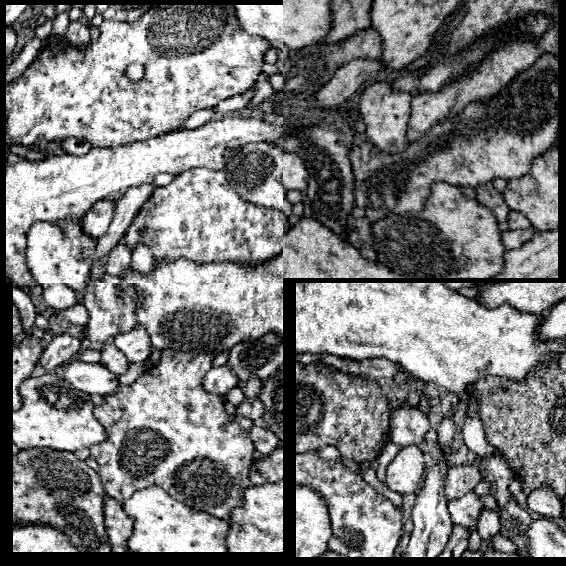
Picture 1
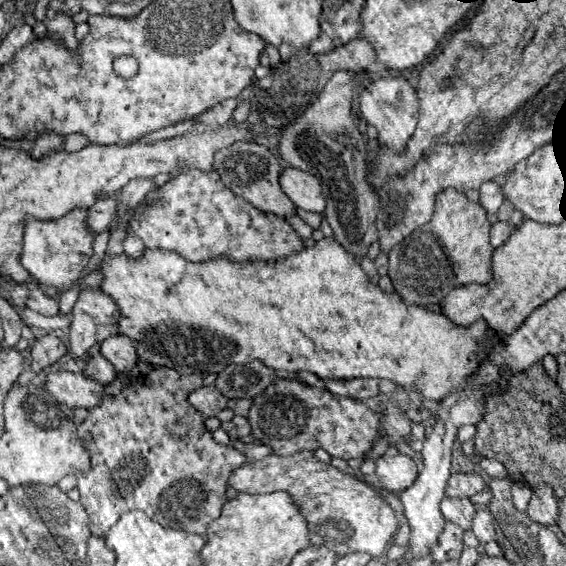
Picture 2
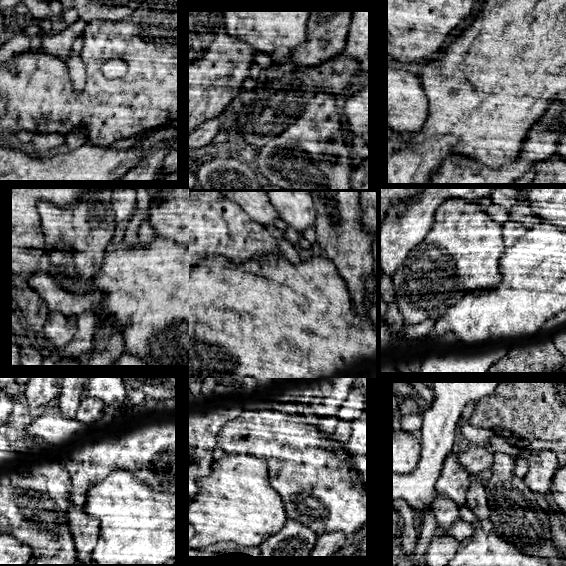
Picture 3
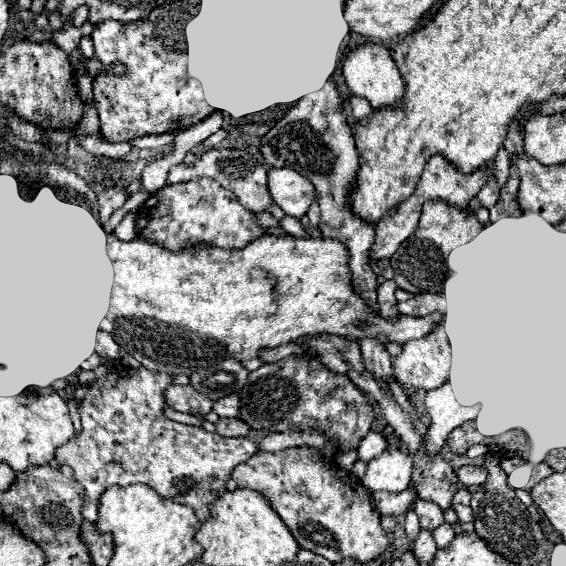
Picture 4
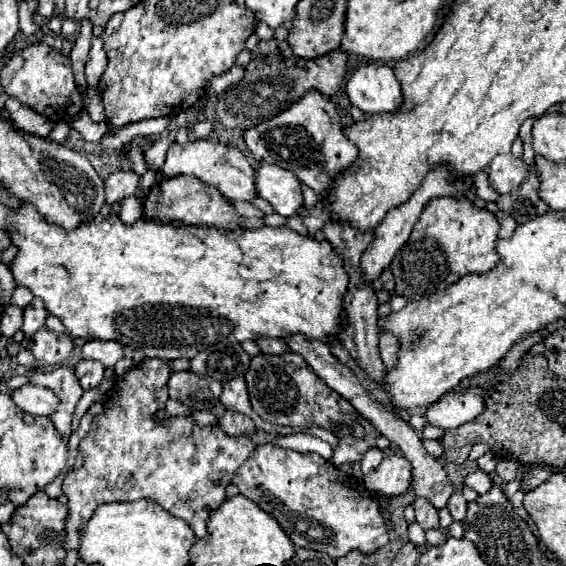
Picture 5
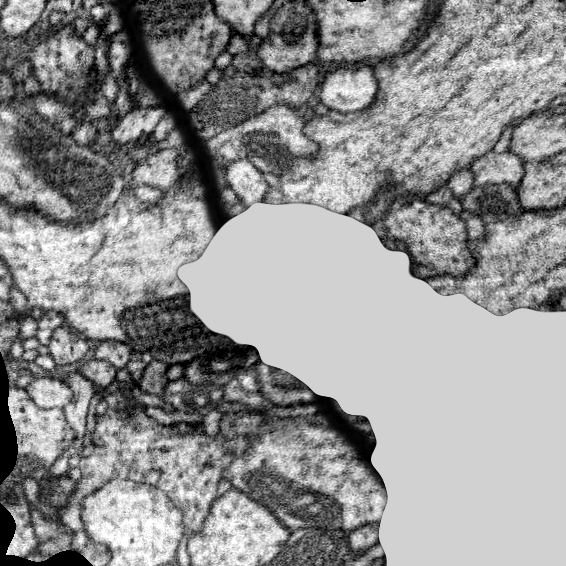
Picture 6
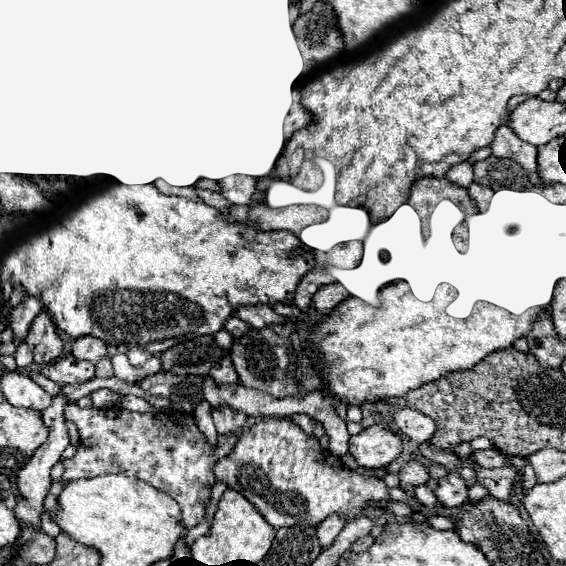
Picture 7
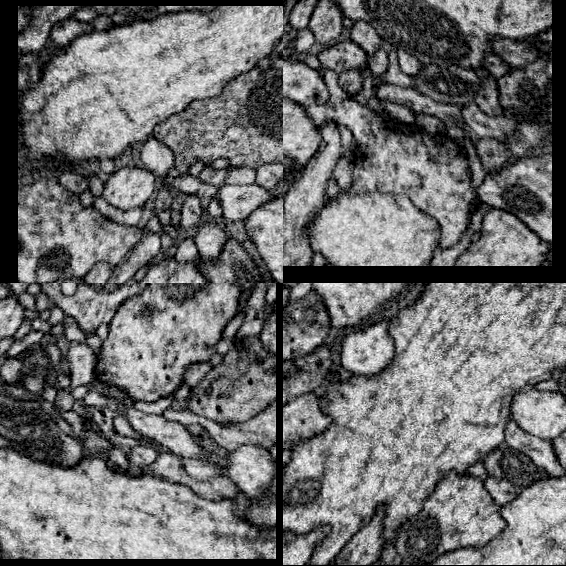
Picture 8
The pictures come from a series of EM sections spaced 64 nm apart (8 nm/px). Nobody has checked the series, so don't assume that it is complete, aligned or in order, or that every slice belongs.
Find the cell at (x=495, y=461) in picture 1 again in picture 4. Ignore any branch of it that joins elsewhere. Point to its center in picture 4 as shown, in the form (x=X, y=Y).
(x=500, y=518)

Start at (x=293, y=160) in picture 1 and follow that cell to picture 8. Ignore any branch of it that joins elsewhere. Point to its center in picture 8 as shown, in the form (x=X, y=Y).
(x=252, y=468)

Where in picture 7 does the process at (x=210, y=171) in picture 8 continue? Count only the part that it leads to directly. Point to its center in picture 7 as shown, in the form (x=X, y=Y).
(x=486, y=459)

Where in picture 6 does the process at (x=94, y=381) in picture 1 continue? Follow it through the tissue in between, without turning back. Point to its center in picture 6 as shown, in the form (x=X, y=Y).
(x=48, y=393)

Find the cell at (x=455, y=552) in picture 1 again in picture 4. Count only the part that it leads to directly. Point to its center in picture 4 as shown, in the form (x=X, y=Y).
(x=431, y=518)

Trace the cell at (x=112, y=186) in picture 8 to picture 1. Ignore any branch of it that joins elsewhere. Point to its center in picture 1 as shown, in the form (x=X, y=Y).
(x=407, y=472)

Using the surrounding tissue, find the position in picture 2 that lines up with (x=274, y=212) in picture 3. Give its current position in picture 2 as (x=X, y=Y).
(x=281, y=199)

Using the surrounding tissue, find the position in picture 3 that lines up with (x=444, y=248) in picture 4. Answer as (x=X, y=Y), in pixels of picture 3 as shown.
(x=453, y=254)

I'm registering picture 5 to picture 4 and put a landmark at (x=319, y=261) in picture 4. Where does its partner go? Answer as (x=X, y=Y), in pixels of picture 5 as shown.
(x=317, y=262)

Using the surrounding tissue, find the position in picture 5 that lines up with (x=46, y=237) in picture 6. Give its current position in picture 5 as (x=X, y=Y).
(x=40, y=222)

